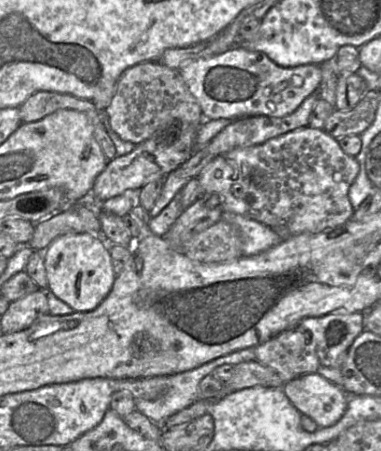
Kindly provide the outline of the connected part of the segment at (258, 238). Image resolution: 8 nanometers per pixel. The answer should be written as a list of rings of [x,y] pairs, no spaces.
[[[223,212],[220,220],[232,223],[239,228],[245,256],[260,253],[283,241],[272,227],[240,214]]]

